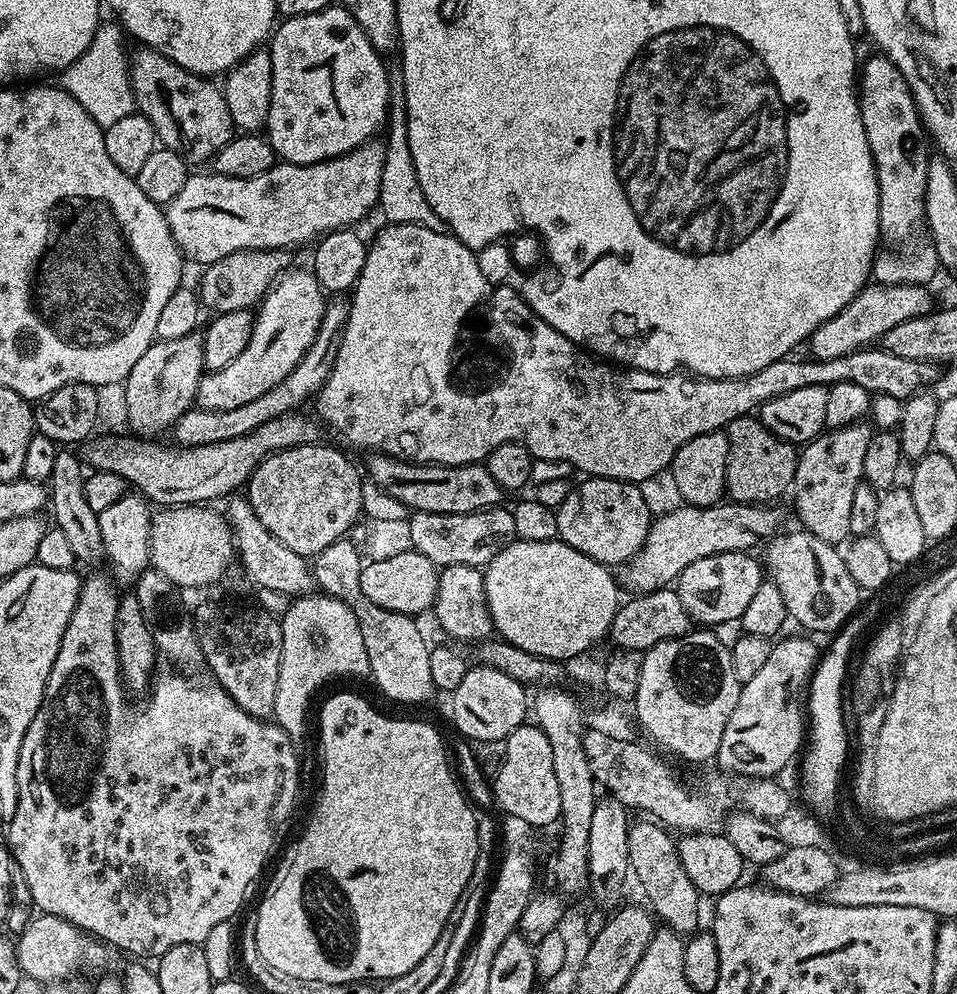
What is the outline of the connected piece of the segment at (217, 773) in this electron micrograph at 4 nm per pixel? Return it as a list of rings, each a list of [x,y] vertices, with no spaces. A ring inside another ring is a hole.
[[[92,576],[83,581],[74,614],[70,614],[66,634],[62,634],[58,658],[54,658],[54,670],[50,670],[50,678],[46,682],[42,706],[38,706],[38,714],[34,714],[34,722],[30,722],[26,738],[22,738],[22,750],[18,758],[18,810],[14,810],[14,818],[7,821],[6,835],[15,867],[26,886],[30,886],[33,905],[43,915],[62,918],[97,941],[105,945],[113,944],[129,952],[132,958],[159,958],[166,954],[166,950],[170,950],[170,946],[203,945],[206,934],[210,934],[218,922],[232,920],[239,914],[252,883],[259,878],[272,852],[272,843],[280,827],[291,818],[296,808],[296,795],[300,792],[300,760],[296,757],[297,741],[290,739],[279,724],[268,718],[246,714],[246,710],[242,710],[242,706],[238,706],[238,702],[234,702],[219,684],[195,684],[192,678],[184,674],[165,678],[164,744],[148,744],[147,722],[140,720],[135,728],[128,717],[128,708],[124,705],[126,689],[120,679],[116,645],[119,605],[118,591],[106,577]]]

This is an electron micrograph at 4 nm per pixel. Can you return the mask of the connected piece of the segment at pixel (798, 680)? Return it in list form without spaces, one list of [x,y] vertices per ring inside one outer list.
[[[800,635],[802,636],[792,636],[789,640],[777,639],[770,650],[770,658],[766,658],[758,674],[754,674],[754,678],[750,678],[750,682],[741,687],[738,706],[734,706],[734,714],[730,714],[726,730],[722,730],[722,746],[718,746],[714,757],[715,763],[718,762],[725,768],[725,773],[732,772],[728,774],[736,778],[776,778],[792,759],[797,759],[806,740],[808,686],[818,661],[815,642],[807,640],[812,639],[807,635]]]

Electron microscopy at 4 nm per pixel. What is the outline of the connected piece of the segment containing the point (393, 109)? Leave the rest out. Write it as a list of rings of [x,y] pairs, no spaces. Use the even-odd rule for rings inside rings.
[[[396,86],[390,92],[390,107],[386,124],[386,162],[382,162],[382,186],[380,187],[379,211],[384,211],[384,220],[389,224],[417,224],[426,226],[435,232],[448,232],[446,222],[434,214],[430,202],[426,202],[426,194],[422,194],[422,186],[418,182],[418,170],[414,170],[414,157],[410,154],[408,141],[408,115],[404,109],[403,87]]]

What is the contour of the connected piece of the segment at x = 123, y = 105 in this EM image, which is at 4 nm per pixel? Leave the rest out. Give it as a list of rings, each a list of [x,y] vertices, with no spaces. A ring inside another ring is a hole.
[[[101,22],[96,28],[90,46],[74,61],[69,68],[63,69],[62,86],[78,102],[82,102],[82,110],[98,122],[102,129],[114,126],[114,122],[133,115],[136,99],[132,93],[132,81],[128,79],[130,67],[129,57],[124,56],[124,40],[126,33],[119,23]]]

